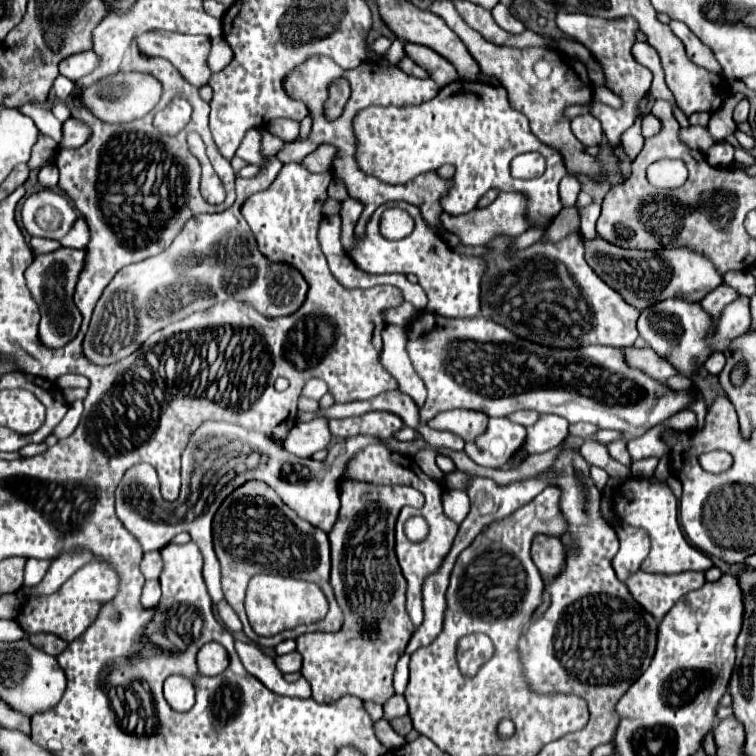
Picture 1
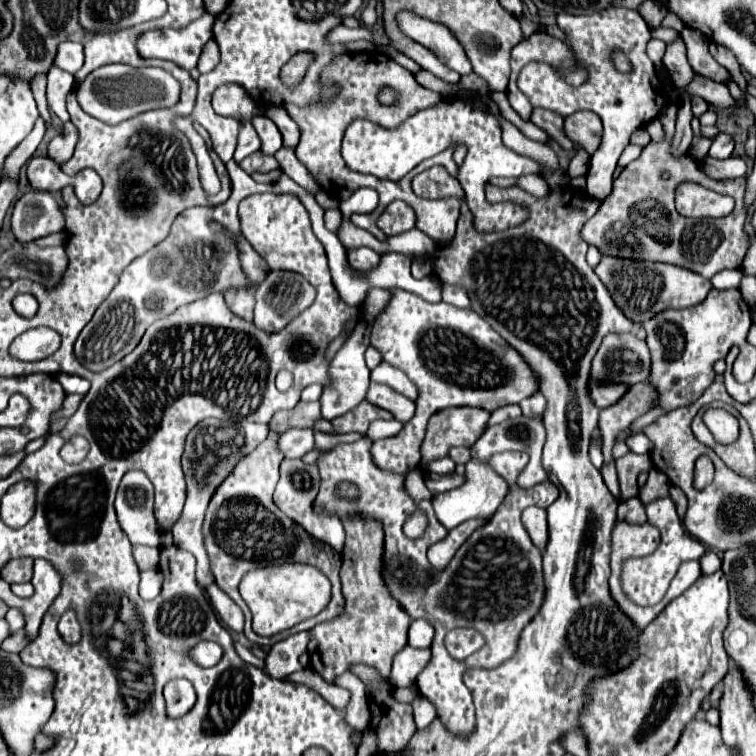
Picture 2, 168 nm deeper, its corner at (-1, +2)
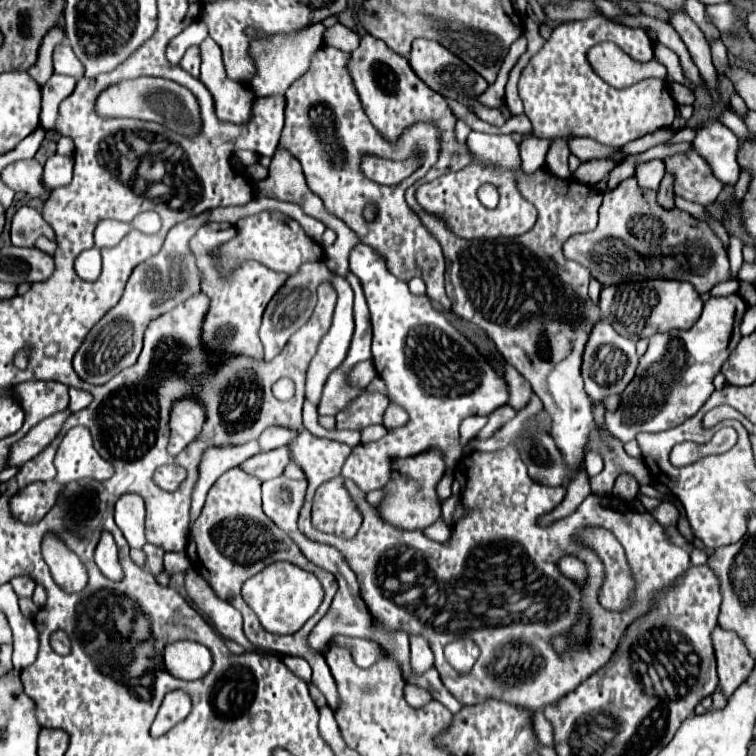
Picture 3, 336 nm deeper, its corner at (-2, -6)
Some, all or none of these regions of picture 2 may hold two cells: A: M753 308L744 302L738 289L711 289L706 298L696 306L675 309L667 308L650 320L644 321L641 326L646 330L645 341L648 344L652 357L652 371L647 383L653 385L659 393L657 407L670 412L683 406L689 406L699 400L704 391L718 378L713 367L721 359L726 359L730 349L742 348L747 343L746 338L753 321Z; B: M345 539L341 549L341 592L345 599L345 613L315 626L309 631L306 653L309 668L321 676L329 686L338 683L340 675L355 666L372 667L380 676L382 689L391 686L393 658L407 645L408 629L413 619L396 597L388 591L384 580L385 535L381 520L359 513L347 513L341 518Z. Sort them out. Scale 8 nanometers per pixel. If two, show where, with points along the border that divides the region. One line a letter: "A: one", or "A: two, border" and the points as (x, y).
A: one
B: one

